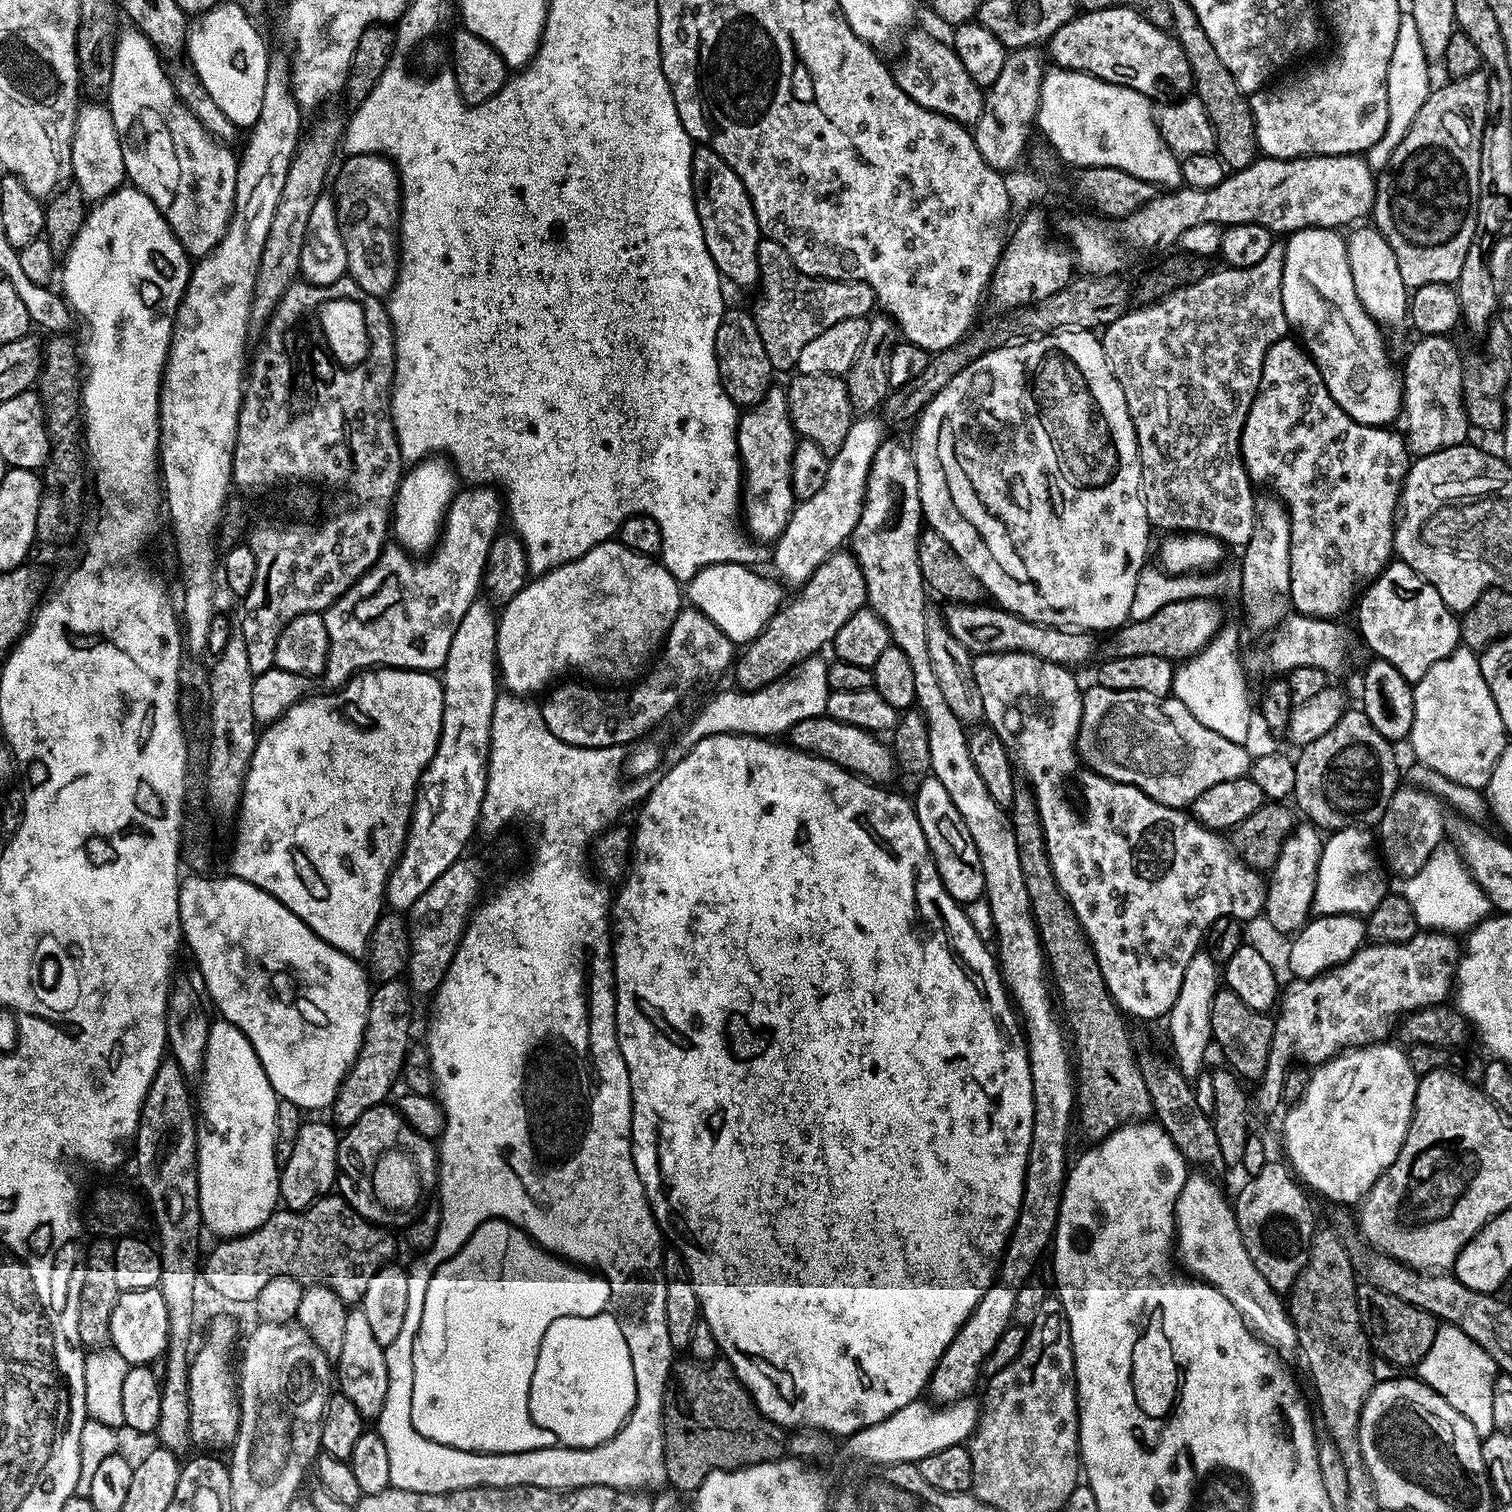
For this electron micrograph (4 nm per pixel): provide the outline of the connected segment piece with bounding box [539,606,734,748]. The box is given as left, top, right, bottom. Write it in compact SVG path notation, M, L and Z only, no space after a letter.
M681 607L668 627L662 647L654 663L631 685L629 692L616 696L612 704L604 708L604 696L591 692L580 684L560 682L547 693L544 704L539 705L540 716L546 722L554 738L579 748L618 748L628 746L631 740L644 735L655 724L660 724L680 704L687 688L695 686L707 676L716 676L723 668L734 664L734 645L710 618L703 616L698 608Z

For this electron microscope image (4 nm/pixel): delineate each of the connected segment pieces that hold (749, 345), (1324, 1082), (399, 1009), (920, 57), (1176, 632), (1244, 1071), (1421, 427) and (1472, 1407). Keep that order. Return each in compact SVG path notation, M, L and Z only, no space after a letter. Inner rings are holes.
M729 307L718 326L714 350L716 361L720 364L720 384L732 403L737 406L751 406L763 400L769 388L773 387L774 369L766 354L762 334L758 334L755 315L751 311L743 312L740 308Z
M1392 1042L1365 1044L1359 1048L1347 1049L1341 1052L1339 1056L1335 1056L1334 1059L1313 1067L1308 1077L1306 1090L1300 1095L1299 1100L1295 1101L1295 1103L1289 1107L1292 1109L1284 1116L1284 1152L1288 1155L1286 1160L1290 1165L1291 1171L1295 1173L1309 1189L1312 1187L1314 1191L1321 1192L1326 1199L1333 1200L1336 1204L1359 1205L1367 1192L1374 1186L1374 1182L1378 1182L1380 1175L1394 1162L1394 1158L1398 1158L1398 1154L1402 1150L1402 1142L1406 1138L1408 1127L1412 1121L1412 1110L1414 1108L1418 1077L1416 1071L1410 1066L1407 1051L1405 1051L1403 1047L1400 1048L1395 1048Z
M403 979L385 980L377 983L371 989L368 998L368 1021L364 1027L364 1042L360 1045L360 1053L356 1060L348 1067L348 1072L344 1075L343 1082L340 1083L340 1089L336 1095L336 1101L332 1103L330 1109L331 1119L337 1125L350 1126L366 1114L366 1110L383 1105L388 1096L388 1091L392 1088L392 1083L399 1081L402 1076L404 1066L404 1055L408 1053L410 1039L408 1040L408 1031L412 1028L412 1000L410 989Z
M911 32L903 37L904 53L901 54L896 68L894 64L896 85L911 100L918 102L918 106L928 108L932 112L941 112L962 125L975 125L984 112L985 89L977 86L974 78L966 74L966 66L962 66L951 43L944 41L943 44L928 32Z
M1212 598L1179 600L1162 606L1162 610L1154 610L1150 618L1129 619L1128 623L1115 629L1111 637L1113 638L1111 655L1122 658L1153 656L1173 662L1189 660L1199 654L1220 633L1220 629L1225 627L1224 612L1216 603L1217 601Z
M1221 987L1214 994L1214 1002L1210 1010L1210 1030L1215 1047L1220 1047L1224 1055L1223 1063L1231 1068L1241 1081L1259 1082L1268 1065L1268 1055L1272 1049L1272 1035L1276 1029L1273 1017L1266 1012L1250 1010L1234 990Z
M1447 335L1420 336L1408 352L1402 372L1403 435L1413 457L1429 456L1438 450L1458 446L1469 439L1470 425L1464 409L1465 361L1460 361L1456 344Z
M1445 1323L1437 1327L1434 1334L1434 1346L1421 1358L1418 1365L1419 1379L1429 1384L1458 1414L1462 1414L1474 1426L1476 1433L1481 1438L1492 1435L1492 1381L1498 1369L1491 1358L1483 1352L1483 1348L1467 1337L1460 1328Z

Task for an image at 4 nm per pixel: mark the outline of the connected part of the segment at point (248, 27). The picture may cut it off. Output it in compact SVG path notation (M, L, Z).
M231 2L217 3L216 7L199 13L191 21L188 29L186 57L188 56L189 61L187 63L210 94L210 98L218 102L218 110L222 110L222 114L226 114L226 118L238 126L251 126L254 122L258 122L258 114L262 111L262 90L266 90L266 70L270 49L264 45L259 30L260 28L239 9L239 6Z

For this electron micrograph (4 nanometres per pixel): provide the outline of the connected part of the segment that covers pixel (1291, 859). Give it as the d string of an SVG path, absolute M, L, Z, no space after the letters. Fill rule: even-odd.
M1300 822L1292 829L1292 833L1284 839L1282 850L1278 854L1278 862L1272 867L1270 875L1266 880L1266 891L1264 893L1263 919L1268 919L1268 924L1276 932L1290 932L1296 934L1304 928L1310 920L1312 903L1314 902L1314 890L1316 889L1316 875L1318 874L1318 862L1322 858L1325 837L1321 829L1311 822Z

